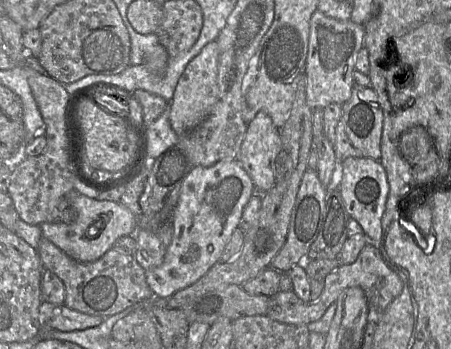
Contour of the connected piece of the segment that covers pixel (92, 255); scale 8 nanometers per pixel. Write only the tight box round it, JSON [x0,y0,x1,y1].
[40,191,138,262]

